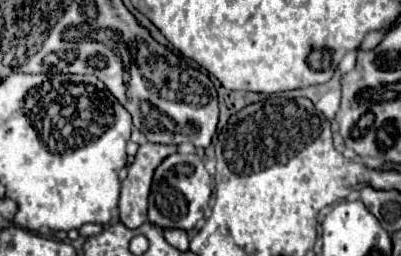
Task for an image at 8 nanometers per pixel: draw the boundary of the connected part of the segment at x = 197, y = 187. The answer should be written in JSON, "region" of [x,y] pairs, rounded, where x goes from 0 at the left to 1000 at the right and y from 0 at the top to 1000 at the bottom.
{"region":[[[434,598],[404,629],[404,645],[384,676],[374,801],[369,801],[369,871],[399,895],[459,895],[474,902],[509,848],[509,816],[519,809],[529,762],[529,699],[509,660],[509,637],[494,605],[454,605]]]}

